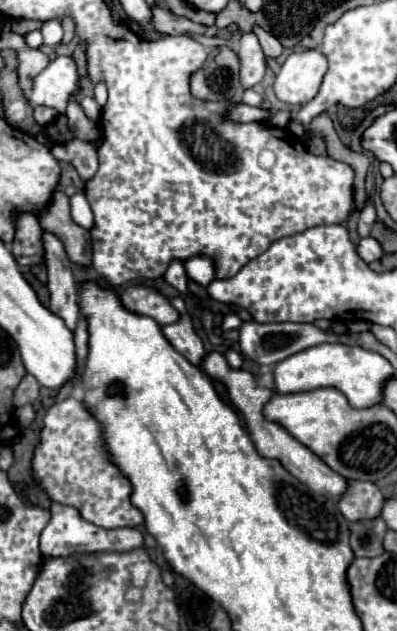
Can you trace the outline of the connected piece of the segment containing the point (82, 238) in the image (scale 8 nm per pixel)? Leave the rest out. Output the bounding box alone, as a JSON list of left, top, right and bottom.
[39,191,91,267]

